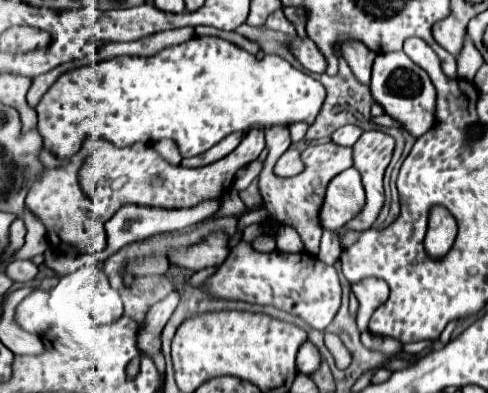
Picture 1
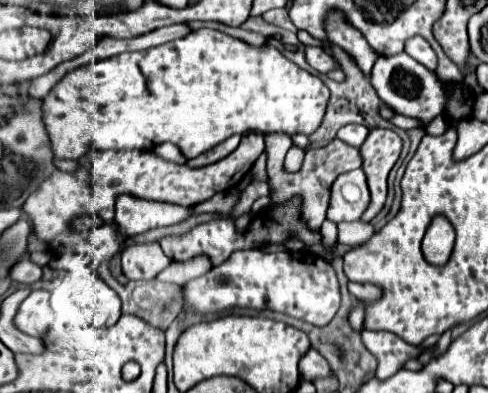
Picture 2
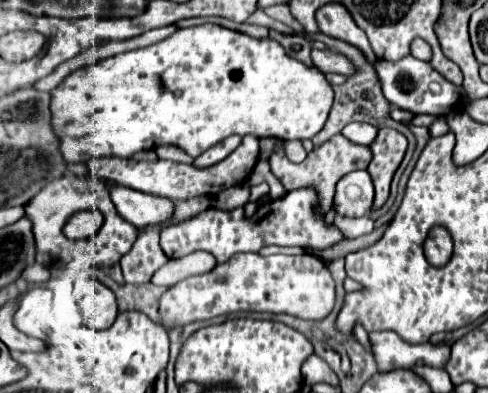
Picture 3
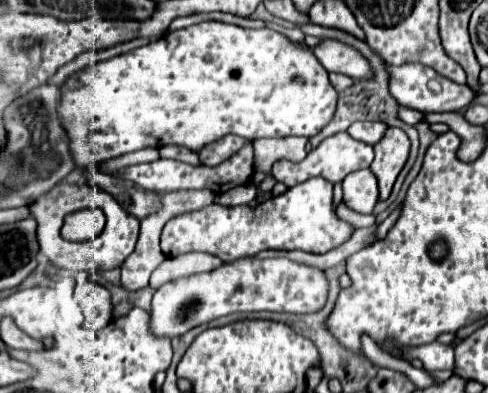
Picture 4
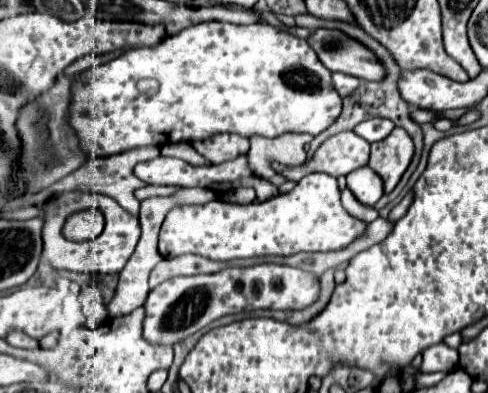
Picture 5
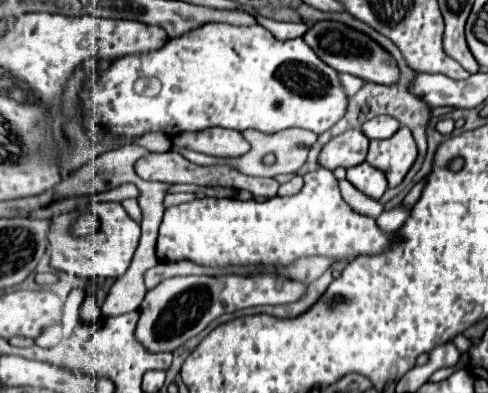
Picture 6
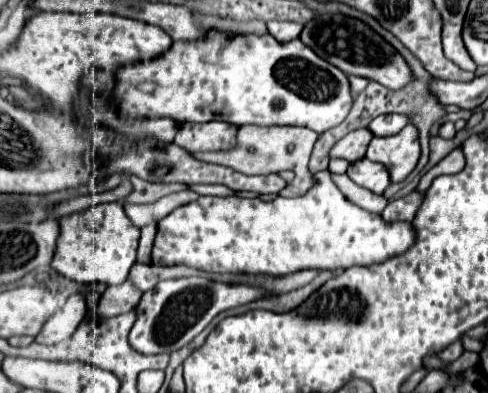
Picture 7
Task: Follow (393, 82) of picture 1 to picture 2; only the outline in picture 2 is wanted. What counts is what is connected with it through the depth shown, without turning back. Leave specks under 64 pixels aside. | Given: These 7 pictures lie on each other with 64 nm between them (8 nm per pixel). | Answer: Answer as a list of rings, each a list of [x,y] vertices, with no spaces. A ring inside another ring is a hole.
[[[404,52],[400,56],[388,56],[388,58],[380,56],[372,68],[372,84],[384,104],[388,104],[398,114],[420,118],[424,126],[438,114],[444,114],[444,106],[450,98],[444,82],[432,70],[428,70],[424,64],[416,62]]]

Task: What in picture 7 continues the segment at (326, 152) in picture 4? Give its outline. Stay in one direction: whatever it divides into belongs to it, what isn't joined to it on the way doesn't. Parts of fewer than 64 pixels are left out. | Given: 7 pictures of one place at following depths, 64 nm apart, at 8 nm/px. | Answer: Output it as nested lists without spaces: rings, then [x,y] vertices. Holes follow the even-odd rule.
[[[360,128],[360,130],[350,132],[340,142],[334,144],[334,148],[330,152],[330,158],[346,158],[348,162],[356,162],[356,160],[364,158],[372,136],[374,134],[368,128]]]

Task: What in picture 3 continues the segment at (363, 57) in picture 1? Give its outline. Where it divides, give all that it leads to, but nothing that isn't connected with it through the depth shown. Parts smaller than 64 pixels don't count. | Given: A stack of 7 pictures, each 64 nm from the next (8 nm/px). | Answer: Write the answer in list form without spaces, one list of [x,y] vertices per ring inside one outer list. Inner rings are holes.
[[[330,2],[330,4],[324,4],[322,8],[318,8],[316,22],[324,34],[348,40],[350,44],[356,44],[362,52],[366,52],[366,56],[370,60],[376,58],[376,56],[372,56],[372,48],[368,44],[368,38],[364,36],[364,32],[360,32],[360,28],[352,20],[350,12],[342,4]]]

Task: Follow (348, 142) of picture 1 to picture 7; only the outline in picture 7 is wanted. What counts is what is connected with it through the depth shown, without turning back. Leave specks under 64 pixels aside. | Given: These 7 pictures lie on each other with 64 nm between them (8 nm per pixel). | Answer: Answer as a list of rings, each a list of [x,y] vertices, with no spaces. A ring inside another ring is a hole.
[[[384,114],[384,116],[378,116],[368,128],[376,136],[390,136],[390,134],[398,134],[408,124],[408,120],[410,118],[406,114]]]

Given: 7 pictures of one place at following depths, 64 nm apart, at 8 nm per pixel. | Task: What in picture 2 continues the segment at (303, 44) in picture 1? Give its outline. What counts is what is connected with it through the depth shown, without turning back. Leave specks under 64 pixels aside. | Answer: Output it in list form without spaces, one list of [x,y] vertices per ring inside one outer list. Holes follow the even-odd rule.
[[[308,46],[308,48],[306,48],[306,60],[308,60],[308,64],[310,64],[316,72],[320,72],[320,74],[326,74],[326,72],[330,72],[330,70],[338,70],[338,68],[340,68],[338,60],[336,60],[332,54],[328,54],[324,48]]]

